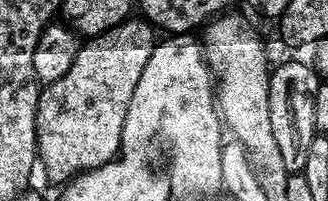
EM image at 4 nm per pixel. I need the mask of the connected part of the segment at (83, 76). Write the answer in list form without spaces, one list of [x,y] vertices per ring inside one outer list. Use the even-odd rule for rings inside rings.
[[[129,17],[117,27],[82,42],[71,69],[67,69],[59,81],[46,83],[40,88],[37,97],[37,157],[40,170],[45,170],[51,182],[64,185],[84,172],[116,160],[121,149],[123,125],[127,121],[127,105],[131,105],[131,93],[135,93],[135,85],[139,85],[139,76],[155,46],[153,34],[154,28],[144,18]]]

